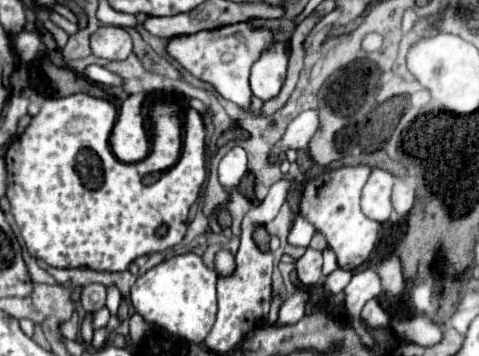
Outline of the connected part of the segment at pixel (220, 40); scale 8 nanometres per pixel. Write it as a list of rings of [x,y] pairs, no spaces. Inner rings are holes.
[[[239,21],[213,29],[203,29],[193,35],[179,35],[167,41],[167,55],[177,61],[193,77],[211,83],[223,99],[229,99],[241,107],[249,105],[247,79],[251,65],[261,57],[265,49],[275,43],[273,33],[267,27],[253,27],[251,23]]]

